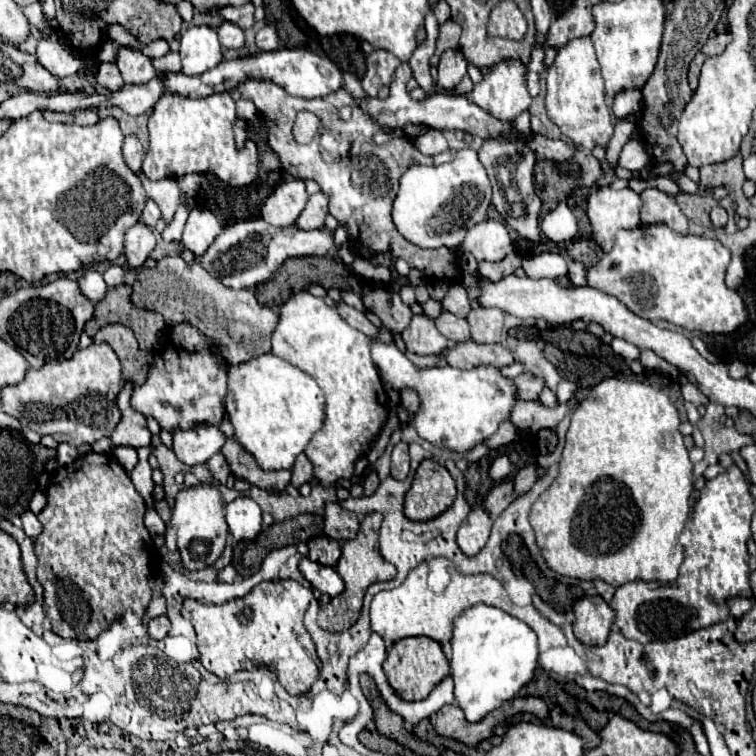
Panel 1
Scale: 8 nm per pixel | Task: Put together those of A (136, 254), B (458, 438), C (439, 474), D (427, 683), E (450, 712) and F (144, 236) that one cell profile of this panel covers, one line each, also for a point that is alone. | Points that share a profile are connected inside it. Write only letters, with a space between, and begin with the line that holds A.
A F
B
C
D
E

